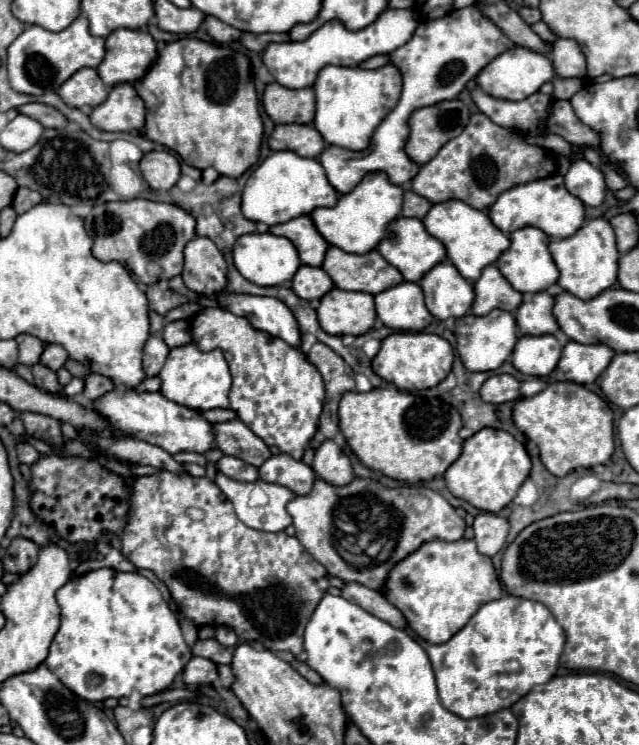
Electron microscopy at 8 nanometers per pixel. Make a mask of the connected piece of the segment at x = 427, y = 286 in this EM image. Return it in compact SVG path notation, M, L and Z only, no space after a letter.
M449 260L433 266L419 280L419 286L425 294L425 306L437 320L465 316L475 298L473 284Z

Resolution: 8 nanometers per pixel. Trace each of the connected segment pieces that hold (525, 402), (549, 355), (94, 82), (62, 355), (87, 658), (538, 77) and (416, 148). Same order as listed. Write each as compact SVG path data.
M553 382L531 398L519 398L513 406L513 422L525 438L539 446L543 466L555 476L565 476L575 468L605 464L615 450L609 404L575 382Z
M521 336L513 350L513 366L527 376L547 376L559 362L561 344L555 336Z
M87 68L87 70L75 72L67 82L63 82L57 94L67 106L73 106L73 108L99 106L107 98L107 88L101 82L99 74Z
M57 344L45 346L45 350L41 354L41 364L47 366L49 370L53 370L53 372L57 372L63 366L65 360L67 360L67 352L61 346L57 346Z
M99 568L83 576L73 576L57 590L57 602L61 606L61 626L51 642L45 666L49 666L49 670L53 670L69 690L87 702L131 696L133 692L151 696L167 690L173 678L191 660L191 648L185 644L179 622L169 604L163 600L157 586L137 572Z
M515 46L505 54L497 56L493 62L489 62L489 66L485 66L481 74L475 76L475 82L477 86L481 86L481 90L485 90L487 94L493 94L493 98L521 100L521 98L529 98L529 94L535 94L541 88L541 84L549 82L553 76L555 76L555 70L547 56Z
M445 100L439 102L435 106L427 106L427 108L419 108L409 116L409 138L405 144L405 152L407 156L417 162L417 164L425 164L429 162L437 150L441 146L445 146L449 140L453 140L457 134L461 134L461 130L467 126L469 122L469 110L461 100Z

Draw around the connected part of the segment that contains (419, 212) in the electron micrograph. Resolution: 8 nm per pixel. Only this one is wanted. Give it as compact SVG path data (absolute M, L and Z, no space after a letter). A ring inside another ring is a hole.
M407 190L403 194L403 210L401 210L401 216L411 216L411 218L423 218L431 208L431 202L411 190Z

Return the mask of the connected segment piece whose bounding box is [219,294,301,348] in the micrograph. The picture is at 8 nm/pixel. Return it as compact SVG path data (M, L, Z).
M229 294L219 300L235 316L243 316L253 328L263 330L271 336L285 340L289 346L301 346L301 330L293 312L277 298L249 296L249 294Z

